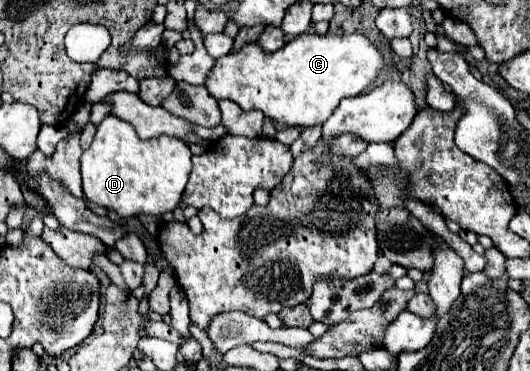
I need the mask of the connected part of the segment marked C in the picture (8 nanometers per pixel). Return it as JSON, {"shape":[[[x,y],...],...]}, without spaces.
{"shape":[[[301,34],[277,52],[263,52],[259,44],[247,44],[237,54],[217,60],[207,76],[207,90],[217,98],[229,98],[243,110],[261,110],[287,126],[323,126],[343,98],[359,96],[385,68],[381,50],[363,34]]]}

